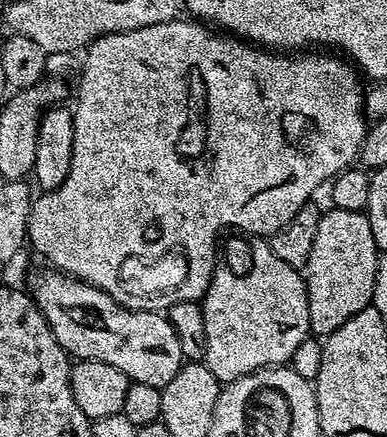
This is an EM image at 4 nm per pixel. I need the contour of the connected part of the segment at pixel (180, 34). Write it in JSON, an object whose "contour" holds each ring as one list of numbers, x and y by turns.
{"contour":[[174,20,172,22,164,22,163,24,154,24,147,28,138,28,135,31,119,32,118,34,100,35,89,45,85,46,83,55,85,55,85,67,80,67,81,83,77,86,77,106,72,107,73,123,75,124,75,144,71,152,71,172,67,176,67,180,63,180,63,184,59,188,42,193,40,197,33,203,33,210,29,213,29,232,27,235,28,245,33,245,33,250,41,258,46,258,48,265,52,269,70,277,78,278,81,282,86,282,89,286,96,286,98,290,104,290,106,294,117,290,117,266,121,266,121,258,125,258,125,254,161,254,161,250,165,250,165,246,185,246,185,254,189,254,189,262,193,262,193,270,189,270,189,286,185,286,185,294,189,294,189,301,200,303,204,298,207,288,211,284,211,276,214,268,217,267,219,255,217,255,217,233,224,226,234,226,237,230,246,230,249,236,268,236,274,234,279,228,283,228,283,224,287,224,287,220,291,220,291,216,295,216,295,212,299,212,299,208,303,208,306,202,314,197,313,193,320,188,321,185,328,183,337,177,342,170,350,165,349,162,358,157,361,152,361,145,365,139,365,131,367,129,367,117,365,115,365,96,366,91,361,88,362,79,359,77,358,71,344,57,336,56,332,58,329,52,270,52,265,48,258,48,256,45,250,44,236,36,230,36,225,32,218,32,212,25,206,24,200,20,185,20,189,22,181,22,182,20]]}

